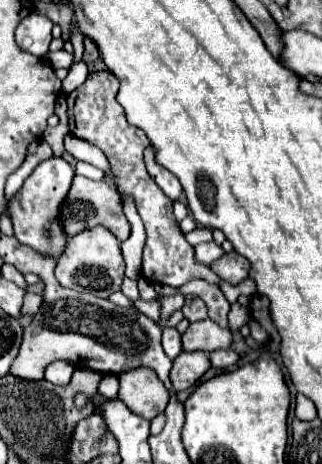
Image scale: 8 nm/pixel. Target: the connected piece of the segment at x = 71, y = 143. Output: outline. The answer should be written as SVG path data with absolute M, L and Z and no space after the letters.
M69 133L64 138L64 148L75 159L83 159L83 161L95 165L95 167L101 167L107 177L111 175L111 165L107 161L105 153L99 147L95 147L95 145L83 141L83 139L77 139Z

